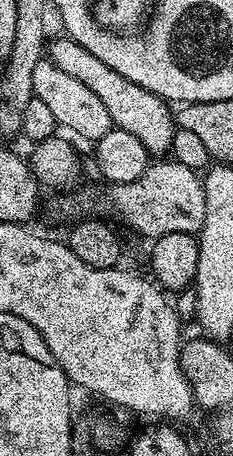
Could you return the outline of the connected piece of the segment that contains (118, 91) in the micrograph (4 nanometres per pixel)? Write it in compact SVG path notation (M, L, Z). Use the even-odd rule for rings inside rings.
M61 35L53 38L48 45L48 59L56 67L60 67L60 71L68 71L72 79L80 79L84 87L89 87L99 97L100 103L108 107L108 115L114 120L115 126L136 135L136 139L144 143L144 147L151 155L170 153L170 144L176 128L175 114L162 98L157 97L152 91L144 91L140 83L124 79L120 71L112 71L108 63L96 59L92 51L84 51L84 47L80 47L80 43L76 43L71 37Z

